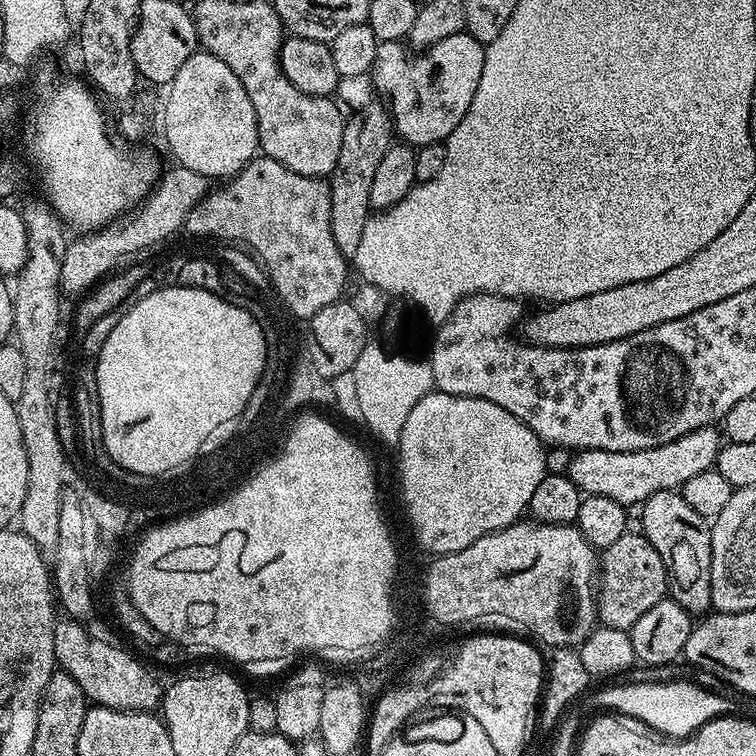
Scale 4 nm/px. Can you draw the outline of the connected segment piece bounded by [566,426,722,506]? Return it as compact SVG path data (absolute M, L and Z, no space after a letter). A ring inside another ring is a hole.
M709 426L682 434L682 438L674 438L674 442L650 450L615 452L586 448L573 455L576 457L569 462L566 475L584 496L602 494L602 498L614 498L614 502L625 506L640 506L654 494L677 491L697 474L713 471L721 447L721 429Z

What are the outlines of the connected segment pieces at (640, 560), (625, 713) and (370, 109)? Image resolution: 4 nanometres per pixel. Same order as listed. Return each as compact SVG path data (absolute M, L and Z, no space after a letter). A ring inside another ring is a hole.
M629 530L603 549L598 560L598 595L596 614L599 623L606 628L627 632L659 600L669 595L667 563L658 554L654 546L639 531Z
M679 680L666 683L634 683L623 682L620 686L612 686L596 693L591 693L591 704L600 709L613 710L621 717L643 724L647 729L668 737L684 739L700 729L706 722L720 716L729 715L732 702L724 694L714 694L692 680Z
M373 102L355 109L345 119L342 130L342 146L338 150L338 162L333 170L328 189L330 190L330 234L334 234L334 243L345 258L351 258L358 250L362 230L370 215L370 186L374 182L374 173L382 163L382 154L394 143L392 113L379 102Z

